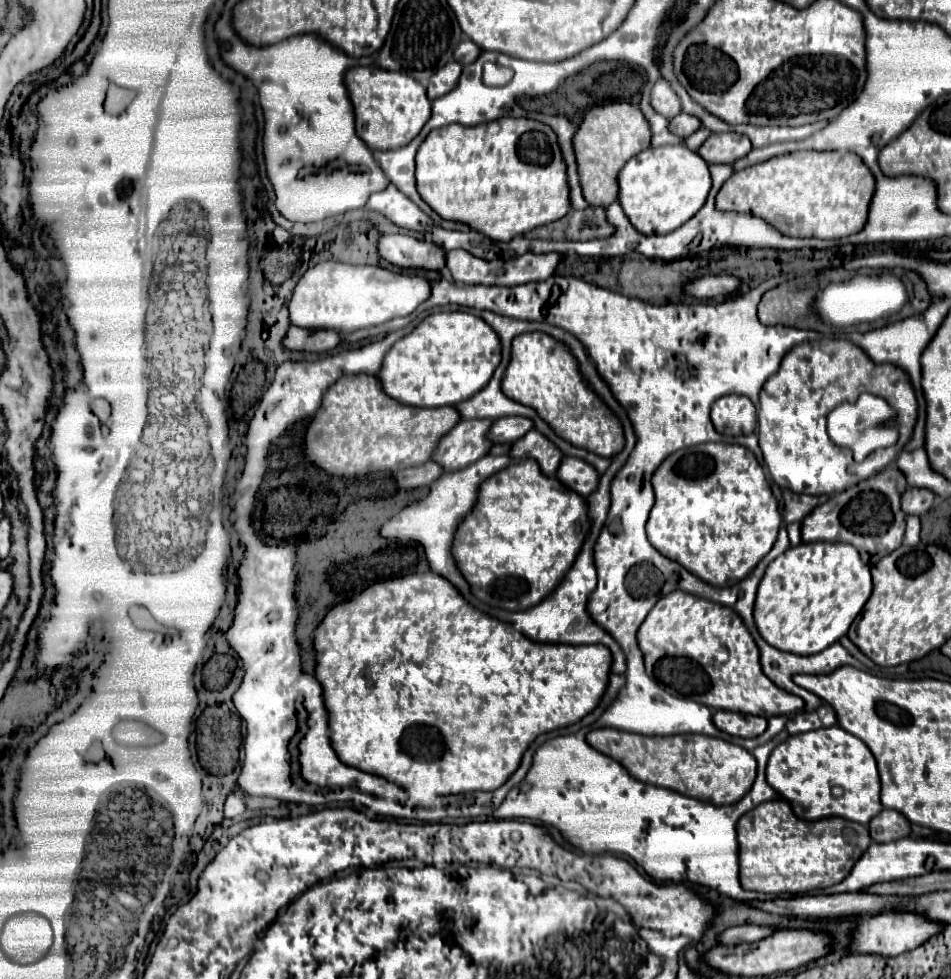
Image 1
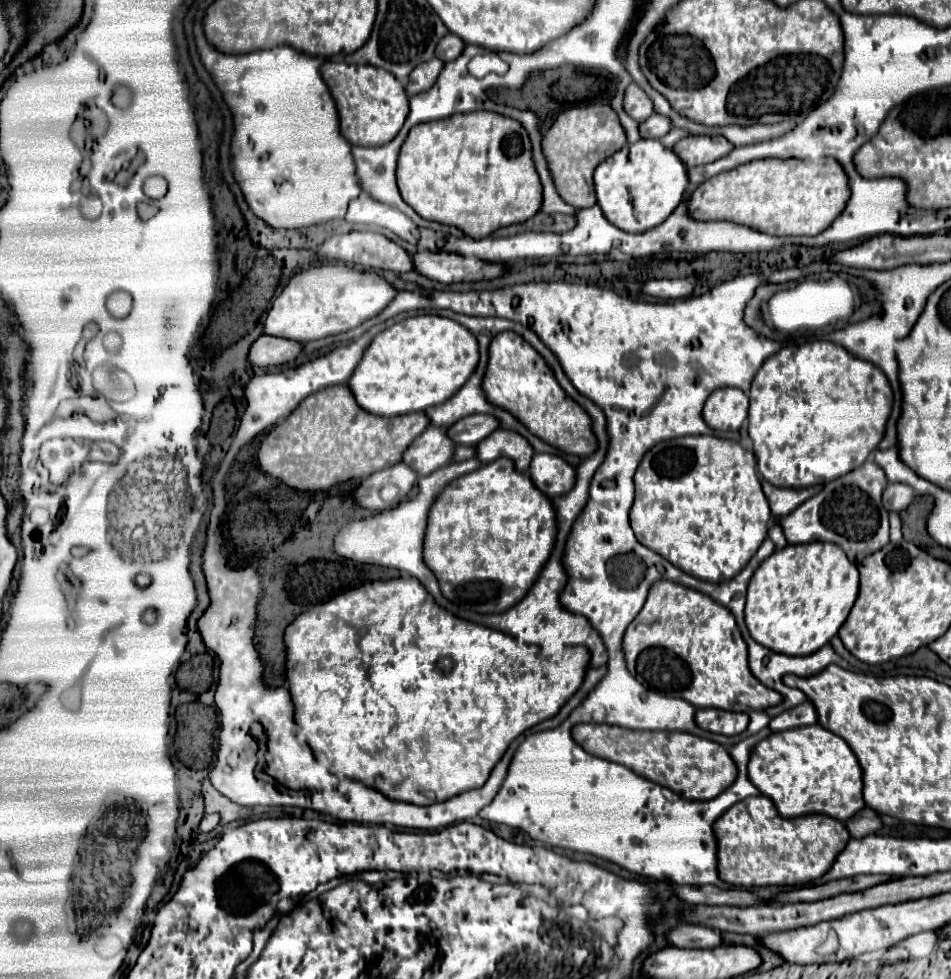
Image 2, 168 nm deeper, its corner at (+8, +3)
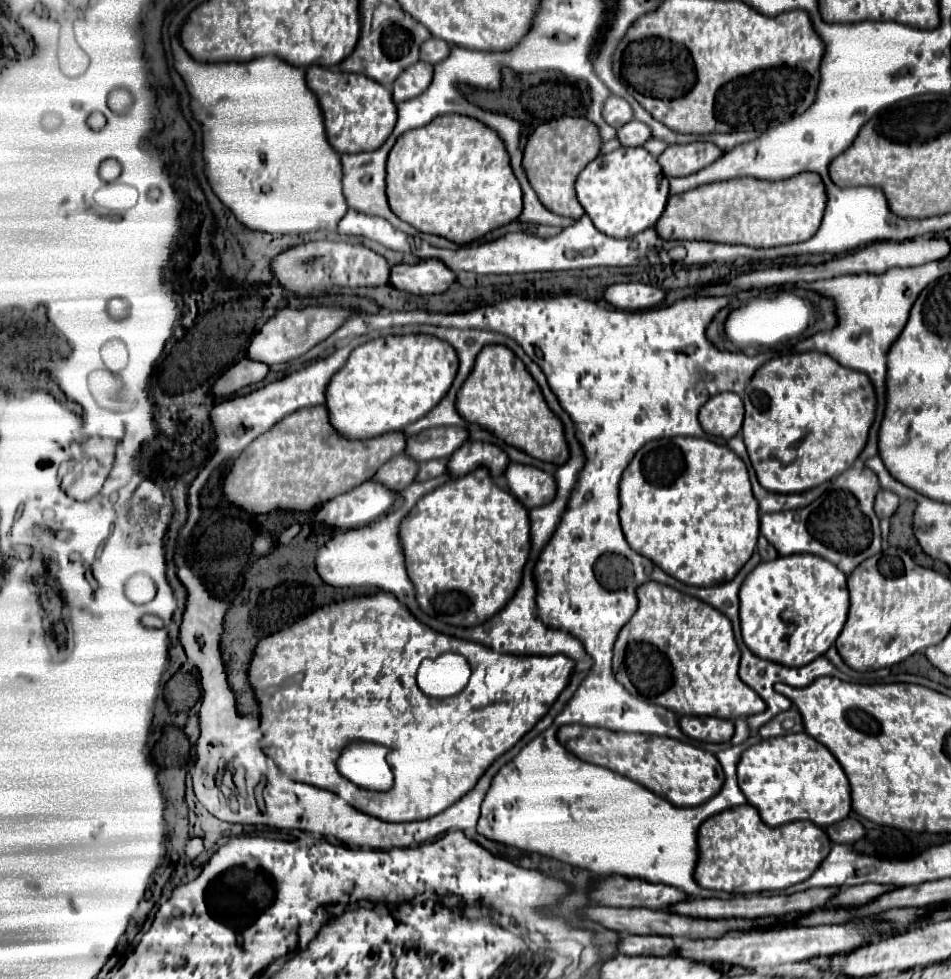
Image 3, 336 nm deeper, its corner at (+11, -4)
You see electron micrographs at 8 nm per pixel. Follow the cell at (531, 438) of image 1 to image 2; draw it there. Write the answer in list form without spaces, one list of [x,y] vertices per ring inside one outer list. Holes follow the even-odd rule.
[[[494,430],[494,434],[486,436],[478,446],[476,446],[476,458],[482,464],[488,464],[500,456],[508,456],[518,472],[528,472],[530,460],[534,456],[532,446],[520,436],[512,434],[512,430]]]

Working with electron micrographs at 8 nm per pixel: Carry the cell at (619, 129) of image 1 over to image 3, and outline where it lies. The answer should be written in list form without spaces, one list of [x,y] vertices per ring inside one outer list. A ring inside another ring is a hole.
[[[569,117],[565,121],[559,121],[561,125],[555,131],[553,137],[553,123],[543,123],[539,125],[533,135],[529,137],[525,151],[523,151],[523,167],[527,171],[529,183],[537,191],[541,203],[551,209],[557,215],[579,219],[585,209],[577,201],[575,195],[575,181],[577,175],[601,153],[601,135],[599,127],[589,123],[585,117]],[[553,137],[553,139],[551,139]]]

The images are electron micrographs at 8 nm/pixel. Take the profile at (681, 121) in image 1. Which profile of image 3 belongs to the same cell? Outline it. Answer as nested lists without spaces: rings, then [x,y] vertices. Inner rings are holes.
[[[629,121],[617,131],[617,139],[621,145],[643,145],[647,139],[651,139],[649,127],[639,121]]]

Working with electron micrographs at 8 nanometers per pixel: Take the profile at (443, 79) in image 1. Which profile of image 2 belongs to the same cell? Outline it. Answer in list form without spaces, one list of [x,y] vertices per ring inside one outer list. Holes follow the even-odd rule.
[[[432,58],[432,60],[416,66],[410,74],[408,84],[406,84],[406,94],[414,96],[414,94],[420,94],[420,92],[432,88],[432,84],[436,82],[442,68],[444,68],[444,62],[438,60],[438,58]]]

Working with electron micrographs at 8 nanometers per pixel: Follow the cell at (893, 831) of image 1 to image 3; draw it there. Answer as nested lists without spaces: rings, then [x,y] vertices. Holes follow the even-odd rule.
[[[847,817],[847,819],[827,827],[825,831],[833,843],[849,843],[849,845],[857,843],[865,835],[865,827],[855,817]]]

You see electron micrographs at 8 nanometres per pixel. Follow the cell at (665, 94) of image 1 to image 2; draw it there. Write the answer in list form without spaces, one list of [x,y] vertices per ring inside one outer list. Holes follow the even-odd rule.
[[[630,84],[624,92],[624,110],[630,118],[642,122],[654,112],[654,106],[652,100],[636,84]]]

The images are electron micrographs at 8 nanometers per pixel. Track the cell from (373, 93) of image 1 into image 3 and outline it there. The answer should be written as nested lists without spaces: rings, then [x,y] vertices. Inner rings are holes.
[[[311,65],[305,73],[309,89],[317,95],[325,117],[325,131],[331,147],[339,153],[361,153],[379,149],[397,123],[397,105],[391,91],[381,83],[357,75],[331,71],[321,65]]]

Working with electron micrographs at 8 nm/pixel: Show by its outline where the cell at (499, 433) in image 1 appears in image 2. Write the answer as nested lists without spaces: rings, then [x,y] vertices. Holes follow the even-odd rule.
[[[474,414],[468,418],[460,418],[460,422],[454,422],[452,426],[448,426],[446,434],[454,444],[476,446],[480,440],[484,440],[496,428],[498,428],[496,418],[492,418],[488,414]]]

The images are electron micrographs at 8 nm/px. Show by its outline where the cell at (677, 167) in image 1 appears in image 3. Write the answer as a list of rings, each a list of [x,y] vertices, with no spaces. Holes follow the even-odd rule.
[[[619,147],[613,153],[593,159],[577,177],[577,199],[591,217],[593,225],[609,237],[633,237],[649,227],[655,227],[669,199],[669,177],[663,173],[657,159],[645,147]]]

